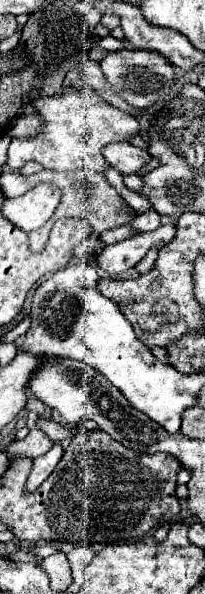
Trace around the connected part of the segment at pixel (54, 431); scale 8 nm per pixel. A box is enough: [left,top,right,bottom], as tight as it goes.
[35,416,73,442]

